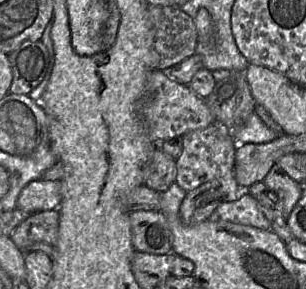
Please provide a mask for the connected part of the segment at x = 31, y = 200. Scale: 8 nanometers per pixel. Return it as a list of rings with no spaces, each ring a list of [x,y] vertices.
[[[36,180],[22,189],[16,209],[33,214],[41,211],[58,210],[61,202],[60,181]]]

